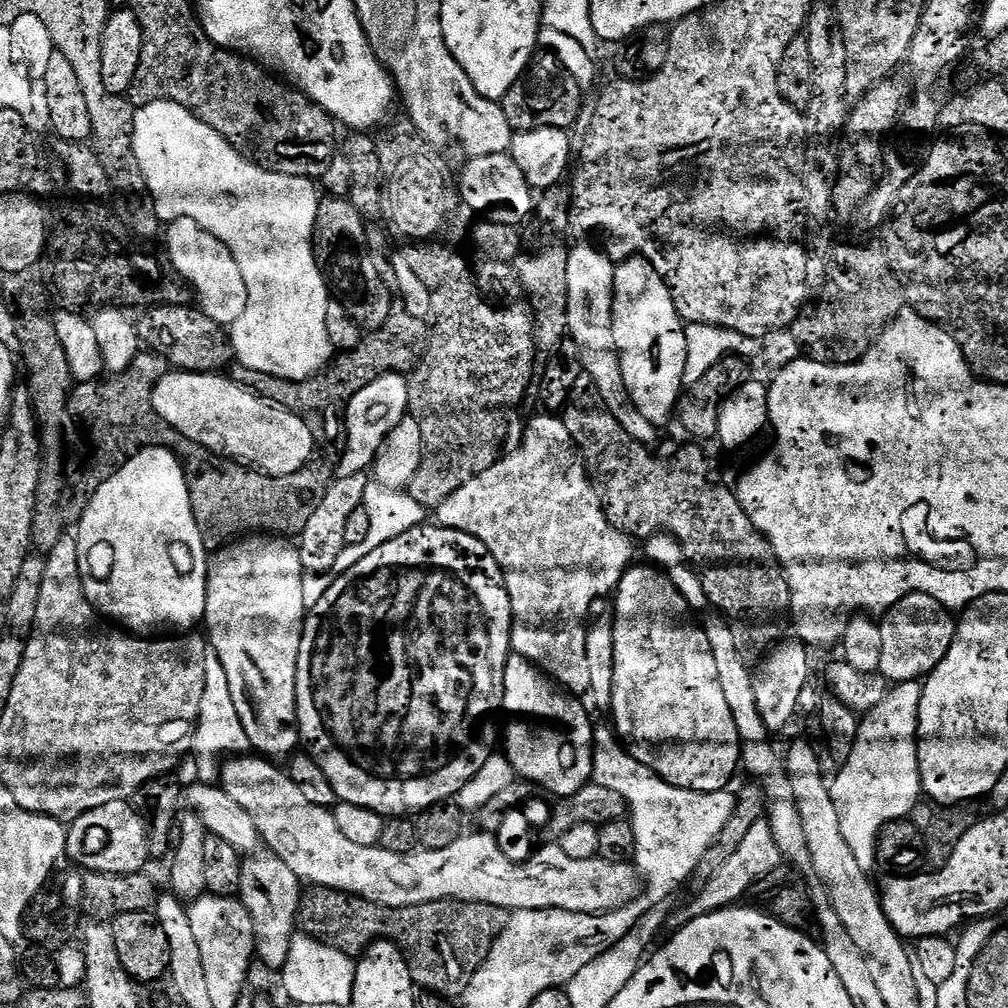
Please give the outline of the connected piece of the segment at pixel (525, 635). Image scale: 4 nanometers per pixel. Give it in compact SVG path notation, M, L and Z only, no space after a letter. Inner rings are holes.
M543 415L534 417L525 426L520 441L512 449L509 447L490 470L482 470L466 486L454 490L434 509L434 516L443 528L457 528L477 536L494 554L504 572L507 603L512 603L511 651L531 660L592 710L596 703L594 690L590 690L590 666L586 663L588 611L599 596L607 592L609 595L628 571L633 563L634 540L608 521L604 504L588 475L588 464L567 423L559 415Z

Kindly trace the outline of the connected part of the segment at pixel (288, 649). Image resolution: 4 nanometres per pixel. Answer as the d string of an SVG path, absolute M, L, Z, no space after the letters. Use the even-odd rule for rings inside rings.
M248 534L243 538L233 539L223 545L217 551L220 553L217 556L215 553L211 557L208 565L208 593L206 594L206 610L203 618L203 623L208 624L206 636L210 641L210 647L218 654L218 658L222 662L222 670L226 670L226 679L230 681L230 698L234 698L234 710L238 710L238 718L246 730L249 745L264 758L291 757L299 749L296 747L301 747L302 744L298 714L296 713L296 671L298 670L298 654L300 653L300 643L302 642L304 621L306 619L306 607L302 598L302 584L306 569L304 563L300 561L297 545L295 543L287 544L284 540L287 539L276 534Z

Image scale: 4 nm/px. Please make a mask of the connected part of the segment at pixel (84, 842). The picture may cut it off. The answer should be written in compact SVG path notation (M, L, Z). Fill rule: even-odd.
M115 800L106 802L106 806L98 806L86 814L82 814L76 820L67 825L68 847L66 849L67 859L81 864L88 872L109 872L110 874L126 874L127 872L139 872L150 860L148 850L148 829L146 821L139 811L128 800Z

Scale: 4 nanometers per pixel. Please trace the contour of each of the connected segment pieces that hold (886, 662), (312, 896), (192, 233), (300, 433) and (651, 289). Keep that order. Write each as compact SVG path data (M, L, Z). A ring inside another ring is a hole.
M911 592L902 598L893 608L883 613L879 621L882 630L880 675L896 684L926 678L936 669L938 662L946 658L946 650L950 650L956 637L957 623L957 617L950 609L926 592Z
M308 886L300 893L300 915L298 924L307 935L338 949L353 958L368 951L368 947L378 940L389 940L397 944L408 962L412 983L424 992L436 992L449 998L463 997L470 986L474 974L486 962L496 939L506 930L510 912L493 904L472 904L463 900L435 900L418 906L391 908L353 896L337 888Z
M176 218L167 225L168 256L172 259L175 275L189 289L196 291L195 303L213 322L231 326L240 316L244 303L248 301L249 285L245 273L238 266L234 254L214 234L210 234L198 222L187 218Z
M168 370L152 392L157 417L186 439L195 440L200 448L209 444L224 452L240 453L267 465L277 476L290 474L296 465L305 465L313 459L312 451L318 448L316 438L299 411L283 403L273 406L257 400L236 387L227 375L211 376L208 372L211 371Z
M633 256L615 265L613 280L613 332L616 350L620 353L622 376L636 411L641 412L655 426L662 426L668 415L677 411L686 370L685 325L672 301L672 291L643 256Z

